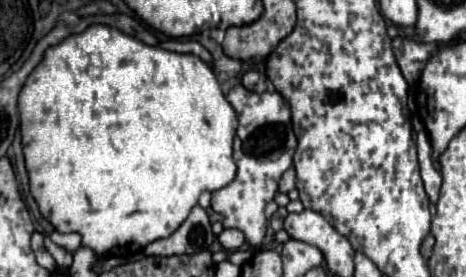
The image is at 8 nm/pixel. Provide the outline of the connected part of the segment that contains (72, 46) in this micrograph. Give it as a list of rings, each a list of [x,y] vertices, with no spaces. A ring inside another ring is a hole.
[[[92,24],[86,31],[70,35],[64,41],[60,41],[58,45],[46,49],[42,63],[28,75],[28,79],[20,91],[18,111],[20,111],[20,123],[22,123],[20,133],[22,133],[26,169],[28,169],[28,177],[30,177],[30,191],[40,207],[40,213],[44,215],[44,219],[48,219],[54,225],[56,231],[80,233],[82,245],[90,247],[98,255],[126,257],[136,251],[142,251],[148,243],[152,243],[156,239],[170,237],[186,221],[192,207],[198,203],[198,197],[202,191],[218,191],[218,189],[226,187],[230,181],[234,181],[234,177],[236,177],[236,163],[232,159],[232,139],[234,139],[234,133],[238,127],[238,115],[234,113],[232,105],[228,103],[214,71],[204,61],[200,61],[200,57],[196,57],[196,55],[182,55],[182,53],[168,51],[161,47],[146,45],[146,43],[138,41],[136,37],[126,35],[108,25]],[[202,113],[214,113],[214,119],[212,119],[212,115],[210,115],[210,119],[206,119]]]

